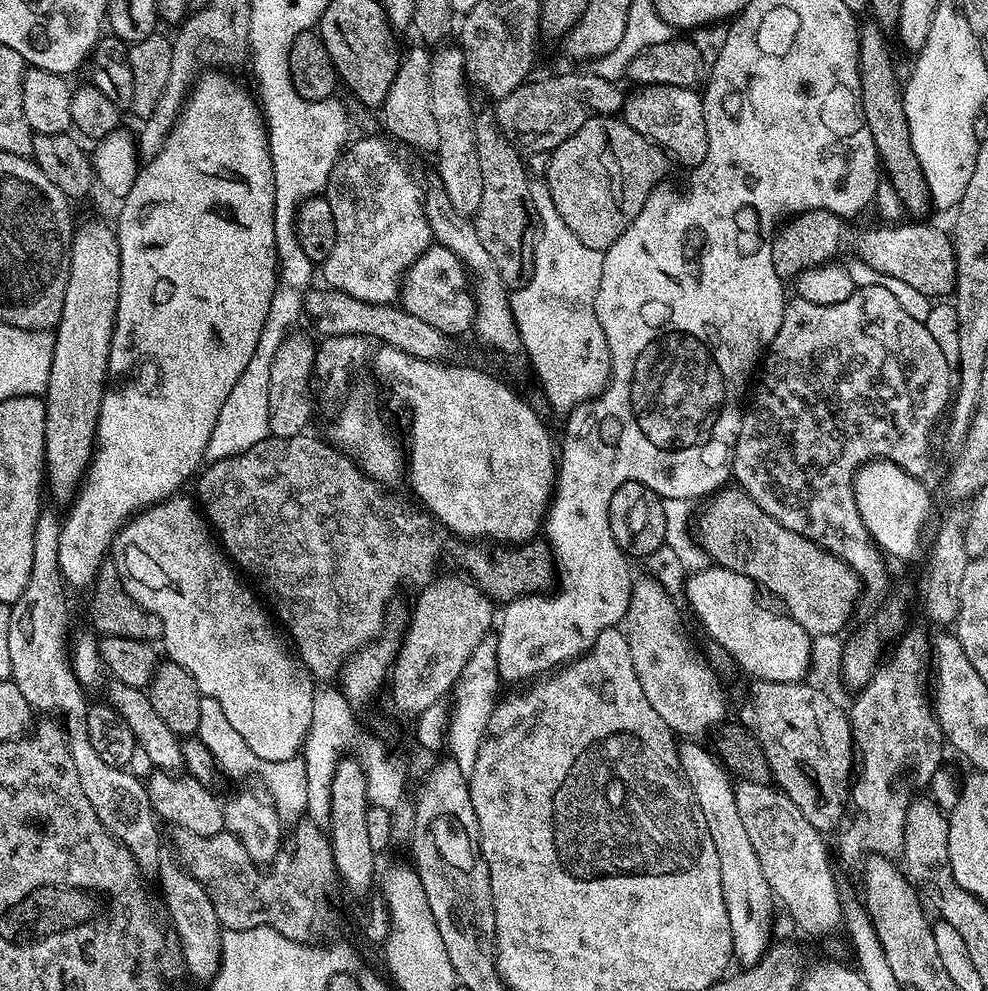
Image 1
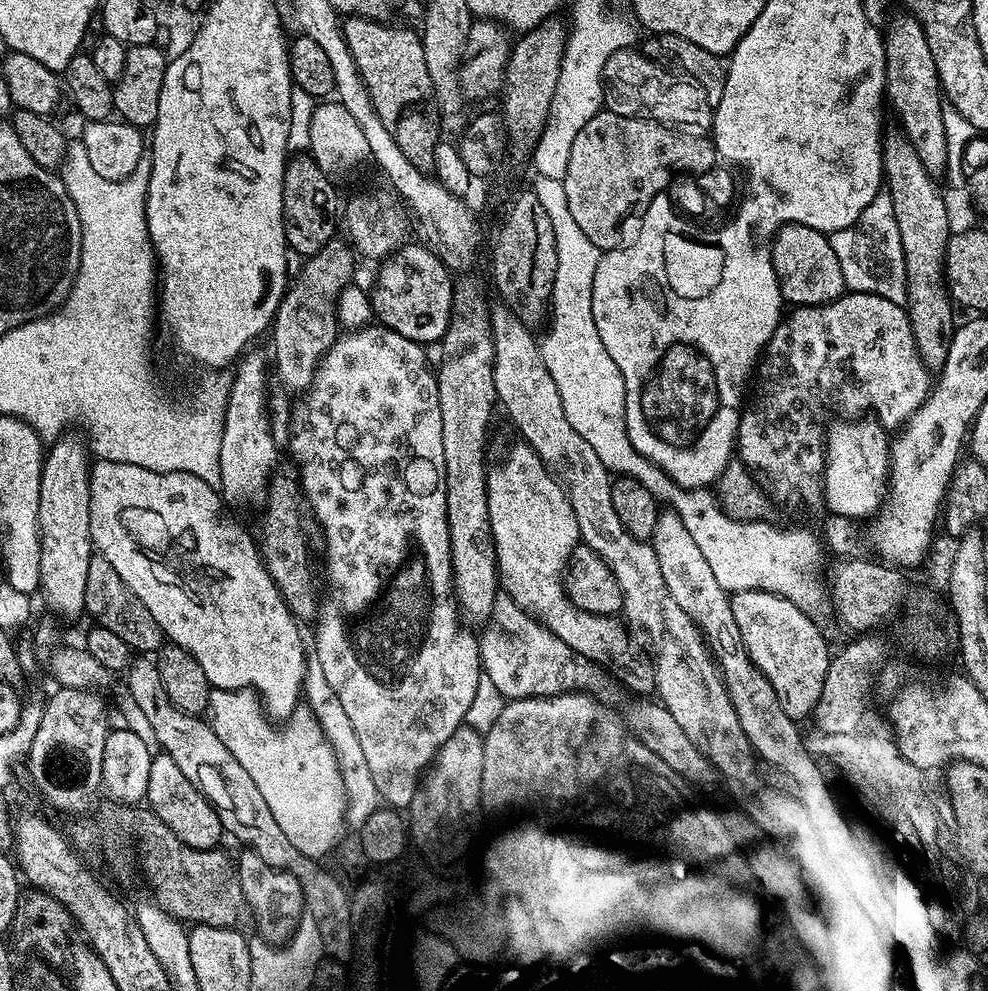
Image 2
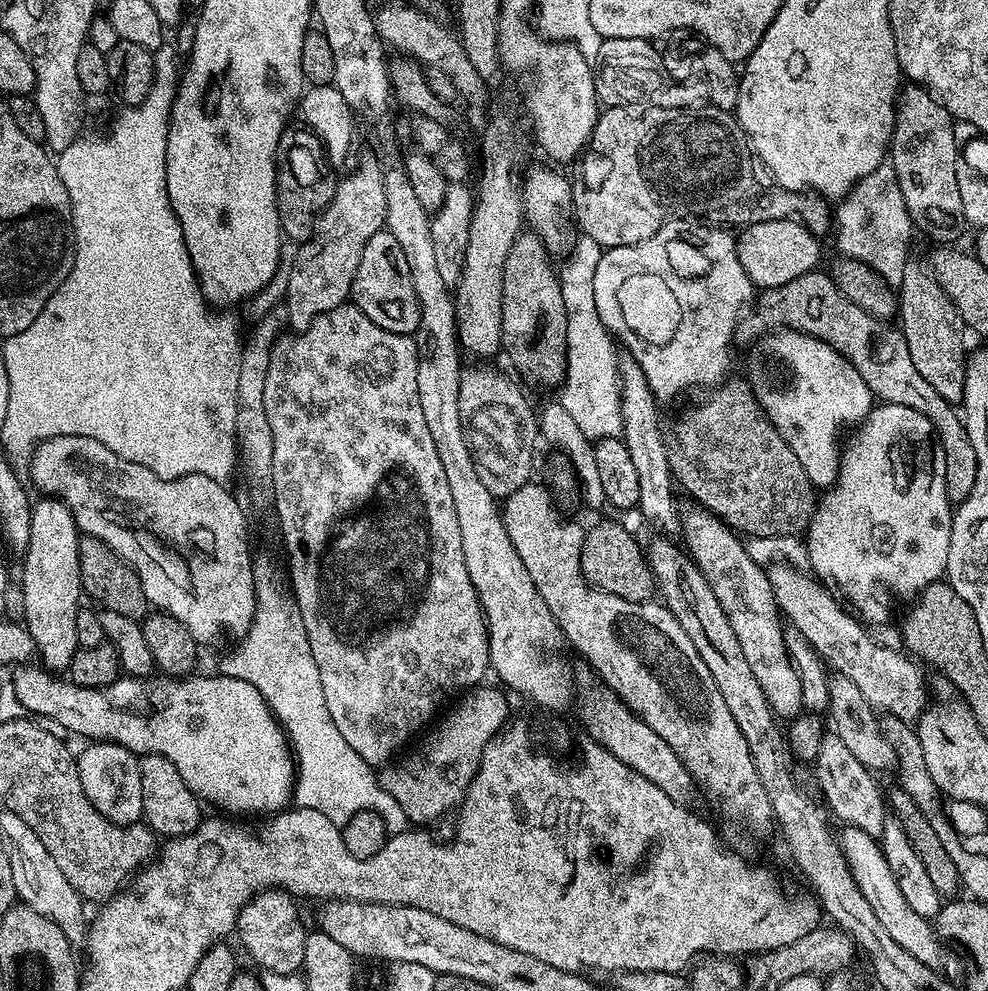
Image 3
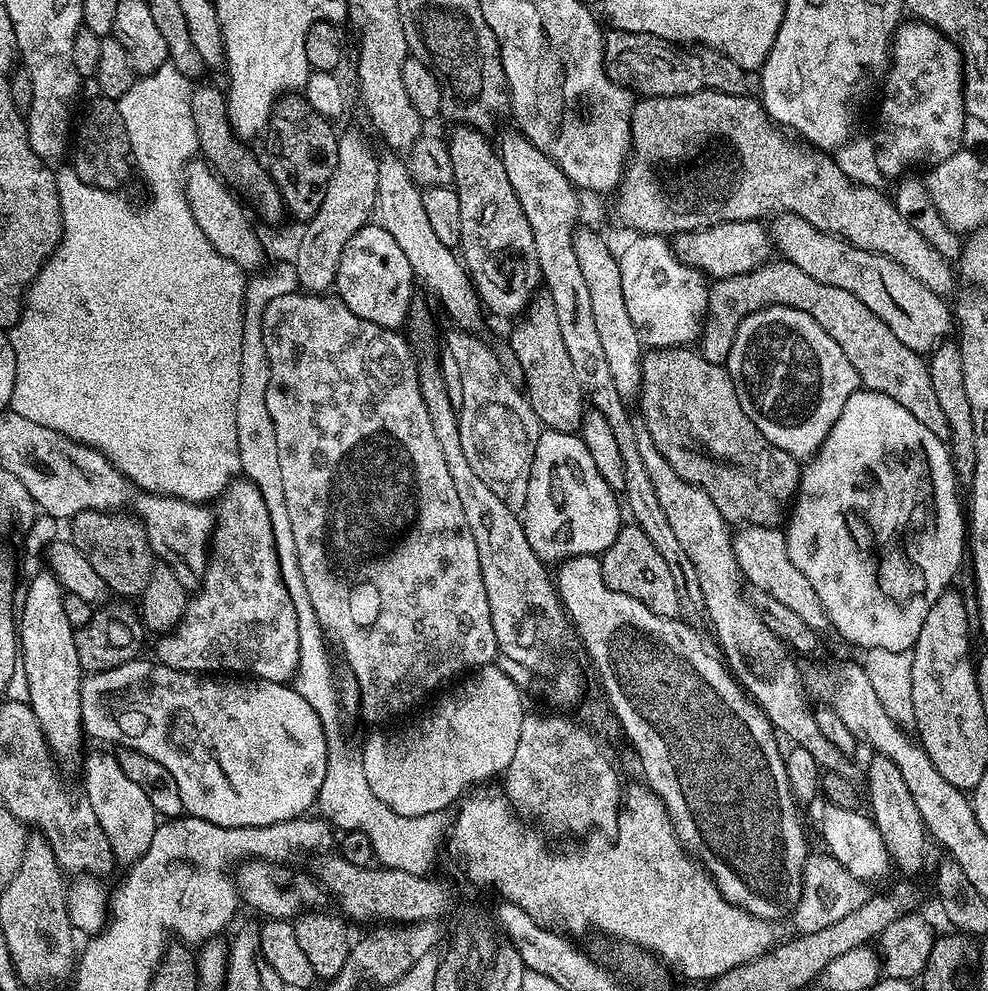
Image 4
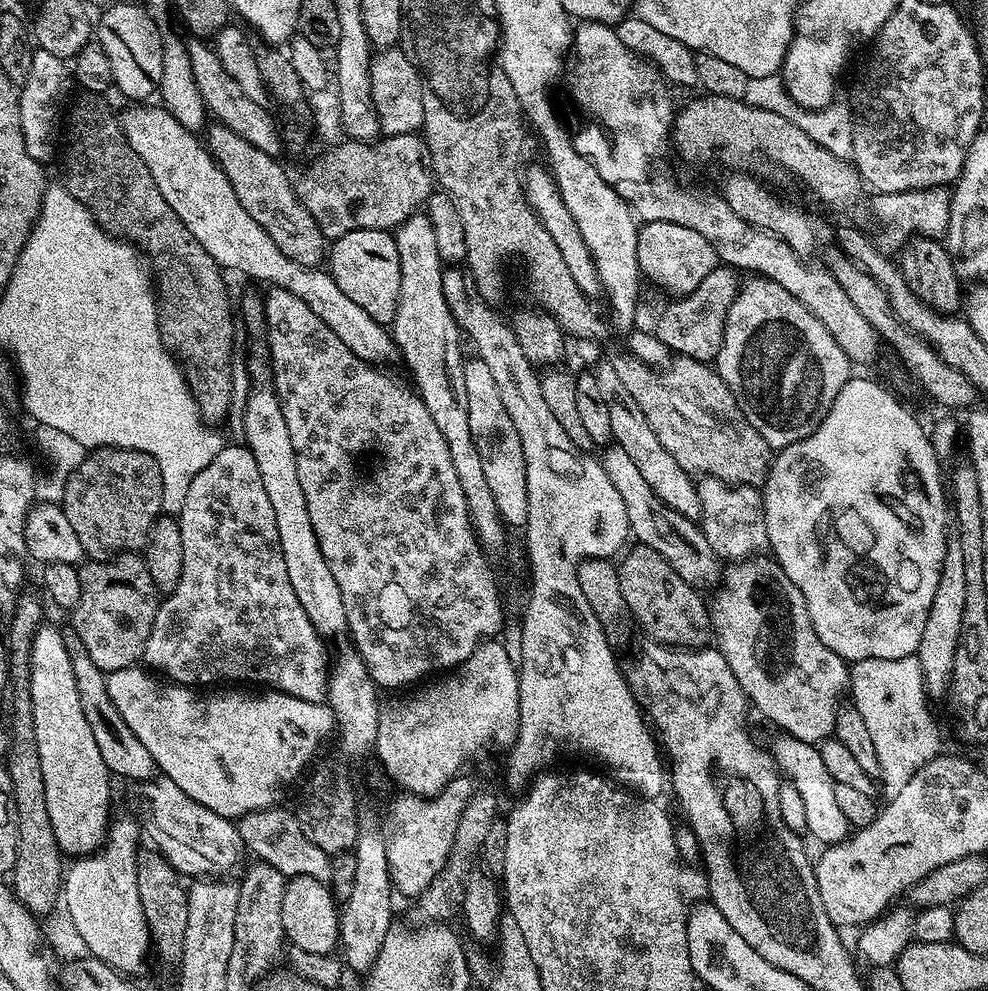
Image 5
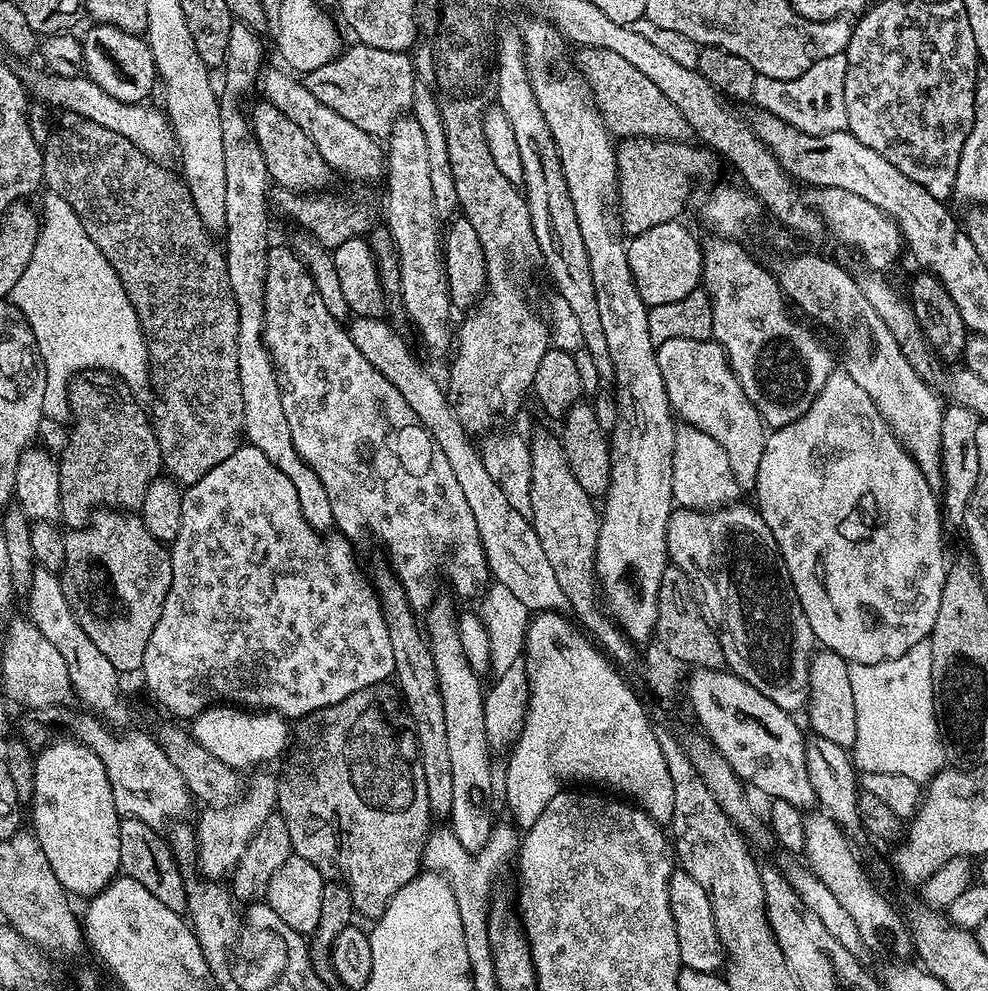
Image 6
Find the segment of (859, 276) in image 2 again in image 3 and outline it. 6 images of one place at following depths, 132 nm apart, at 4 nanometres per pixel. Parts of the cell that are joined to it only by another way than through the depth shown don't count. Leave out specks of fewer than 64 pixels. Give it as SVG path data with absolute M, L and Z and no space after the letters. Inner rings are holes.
M885 162L862 178L834 210L838 246L847 259L867 265L892 288L898 288L908 271L906 260L914 225L906 210L896 168Z

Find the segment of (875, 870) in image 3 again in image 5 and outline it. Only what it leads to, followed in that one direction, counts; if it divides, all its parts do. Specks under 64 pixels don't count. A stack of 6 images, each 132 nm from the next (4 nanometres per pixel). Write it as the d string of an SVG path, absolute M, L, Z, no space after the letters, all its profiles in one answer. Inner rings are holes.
M777 735L777 740L770 744L772 758L776 762L777 769L782 773L783 779L793 784L802 794L802 802L806 802L806 826L807 835L821 840L821 845L841 844L850 835L850 825L846 815L842 814L835 797L834 778L830 778L830 770L822 763L822 754L819 747L807 744L793 736Z

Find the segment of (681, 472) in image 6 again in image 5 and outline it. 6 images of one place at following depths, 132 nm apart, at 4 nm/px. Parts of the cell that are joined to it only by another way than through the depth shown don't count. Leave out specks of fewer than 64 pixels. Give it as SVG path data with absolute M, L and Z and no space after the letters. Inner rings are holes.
M706 476L696 484L696 490L700 499L700 520L706 541L721 561L747 560L768 548L764 498L755 487L735 488L718 478Z

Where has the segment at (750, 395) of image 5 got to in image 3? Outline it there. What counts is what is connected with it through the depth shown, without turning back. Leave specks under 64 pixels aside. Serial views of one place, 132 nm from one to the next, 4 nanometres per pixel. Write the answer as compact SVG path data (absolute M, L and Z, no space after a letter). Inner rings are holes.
M772 330L759 337L751 348L746 383L755 394L761 410L768 415L768 421L778 430L778 434L782 434L790 450L798 454L798 462L802 462L813 485L820 490L831 488L840 475L840 427L843 424L859 426L871 415L874 397L870 386L862 380L862 374L854 370L854 366L846 357L834 351L826 341L819 340L816 336L808 336L804 332Z

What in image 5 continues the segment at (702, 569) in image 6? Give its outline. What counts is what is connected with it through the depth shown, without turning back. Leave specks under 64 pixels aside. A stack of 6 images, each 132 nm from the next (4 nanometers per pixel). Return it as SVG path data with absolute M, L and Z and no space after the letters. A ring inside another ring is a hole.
M757 554L747 560L741 560L733 563L731 566L725 567L722 572L722 583L719 585L719 590L720 593L713 600L710 600L710 615L712 618L714 640L721 654L726 658L726 662L730 666L734 678L738 678L738 686L742 686L742 690L748 695L749 705L755 711L757 708L770 723L777 724L780 727L779 731L783 735L793 736L802 742L814 745L819 745L821 740L829 739L836 731L836 713L842 707L840 699L843 696L845 699L846 693L850 688L850 668L843 658L828 649L826 642L822 642L822 638L818 638L818 634L810 622L810 614L806 610L806 598L802 598L802 590L798 590L798 586L794 586L794 582L790 582L790 578L786 578L786 574L782 570L780 563L768 554Z

